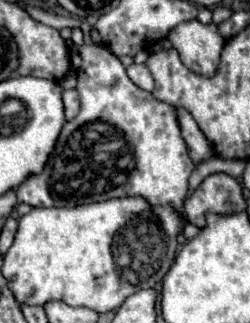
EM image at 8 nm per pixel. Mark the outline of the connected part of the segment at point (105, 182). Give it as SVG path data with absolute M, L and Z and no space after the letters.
M84 44L80 46L80 56L82 66L78 70L76 84L76 90L80 94L80 114L64 124L44 170L36 176L30 176L24 184L16 188L18 202L42 208L90 204L118 196L144 196L152 206L164 206L172 202L178 210L182 210L188 190L188 178L194 170L194 164L182 138L176 106L156 100L150 92L138 88L126 76L126 68L122 66L122 62L108 48Z

